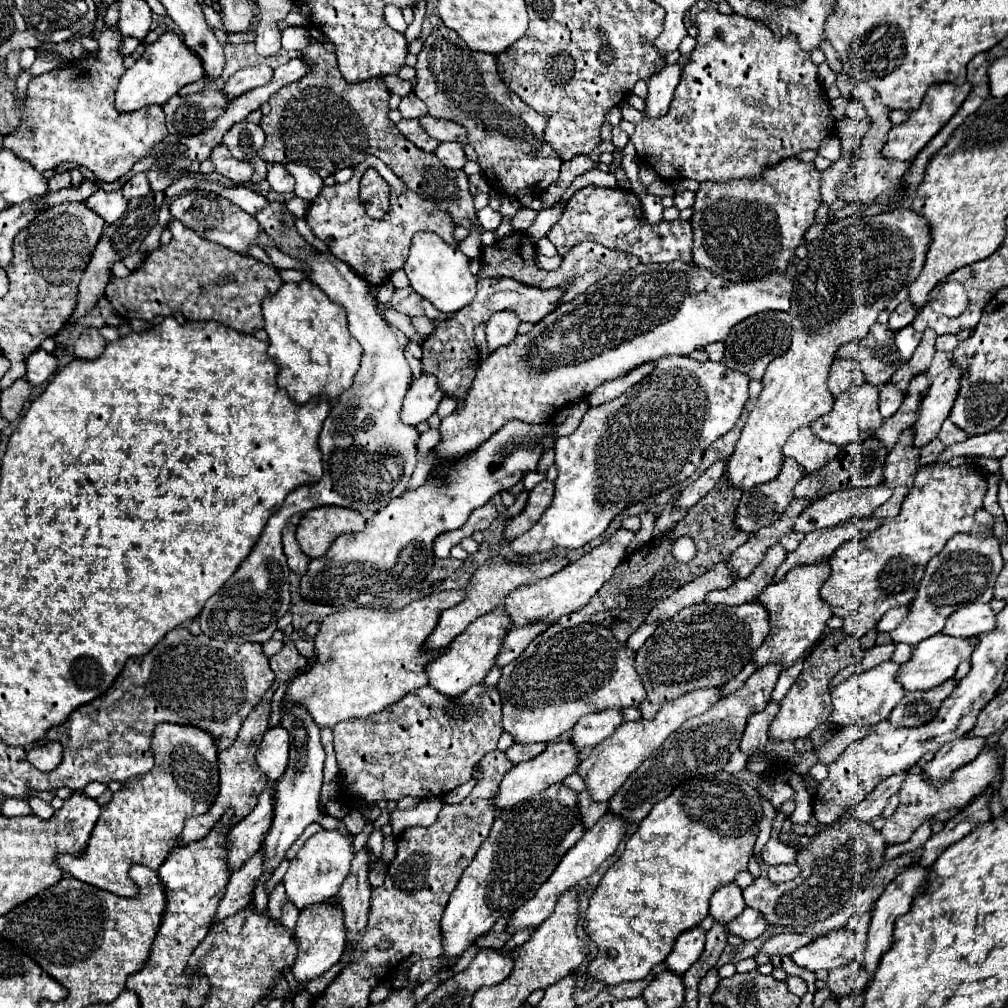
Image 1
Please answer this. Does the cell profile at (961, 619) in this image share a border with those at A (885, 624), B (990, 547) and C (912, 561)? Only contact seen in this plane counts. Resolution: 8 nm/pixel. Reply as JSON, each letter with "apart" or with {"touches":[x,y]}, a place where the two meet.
{"A":"apart","B":{"touches":[959,607]},"C":"apart"}

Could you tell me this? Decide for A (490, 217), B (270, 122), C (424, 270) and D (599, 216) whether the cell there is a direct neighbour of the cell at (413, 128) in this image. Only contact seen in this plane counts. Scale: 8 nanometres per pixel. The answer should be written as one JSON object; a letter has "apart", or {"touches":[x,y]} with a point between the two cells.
{"A":"apart","B":{"touches":[411,141]},"C":"apart","D":"apart"}

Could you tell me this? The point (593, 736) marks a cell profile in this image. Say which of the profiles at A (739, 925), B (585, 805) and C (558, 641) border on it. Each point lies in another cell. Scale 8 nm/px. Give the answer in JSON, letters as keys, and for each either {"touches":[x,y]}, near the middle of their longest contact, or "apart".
{"A":"apart","B":"apart","C":{"touches":[593,713]}}

